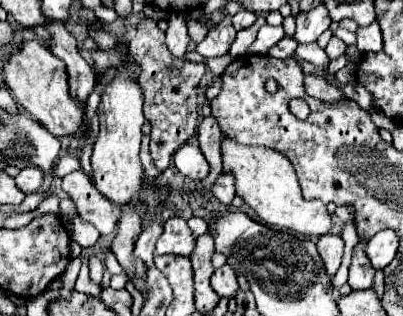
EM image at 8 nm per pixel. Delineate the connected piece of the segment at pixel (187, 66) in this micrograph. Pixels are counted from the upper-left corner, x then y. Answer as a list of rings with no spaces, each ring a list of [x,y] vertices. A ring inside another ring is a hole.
[[[143,19],[137,25],[135,35],[129,43],[129,63],[137,65],[141,69],[137,75],[137,83],[143,91],[143,99],[145,99],[143,113],[145,113],[145,119],[153,125],[151,157],[153,157],[159,173],[163,173],[169,165],[171,155],[193,135],[193,131],[197,127],[199,97],[197,97],[195,87],[205,73],[205,63],[193,63],[187,59],[173,57],[165,45],[165,33],[159,31],[157,21],[153,21],[153,19]],[[169,61],[173,61],[173,65],[181,65],[181,77],[169,77],[169,73],[165,73],[165,65],[169,65]]]

